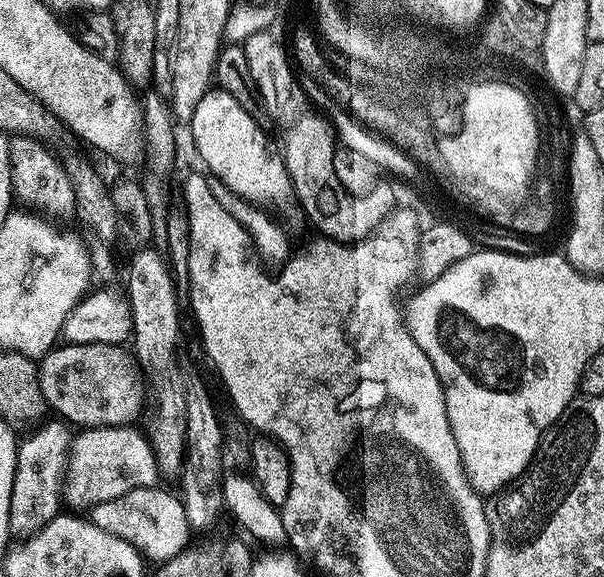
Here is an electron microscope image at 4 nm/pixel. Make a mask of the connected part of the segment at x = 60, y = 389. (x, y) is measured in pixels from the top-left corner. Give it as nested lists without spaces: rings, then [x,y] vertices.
[[[116,343],[54,346],[52,351],[41,356],[37,373],[46,404],[52,410],[54,407],[66,424],[77,429],[136,424],[147,403],[147,384],[136,359],[125,349]]]

